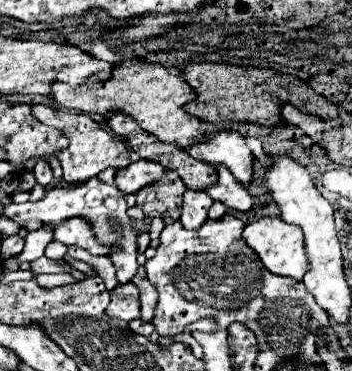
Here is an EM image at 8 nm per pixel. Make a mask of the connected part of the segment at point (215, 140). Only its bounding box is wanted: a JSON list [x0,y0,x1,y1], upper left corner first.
[189,131,253,187]

